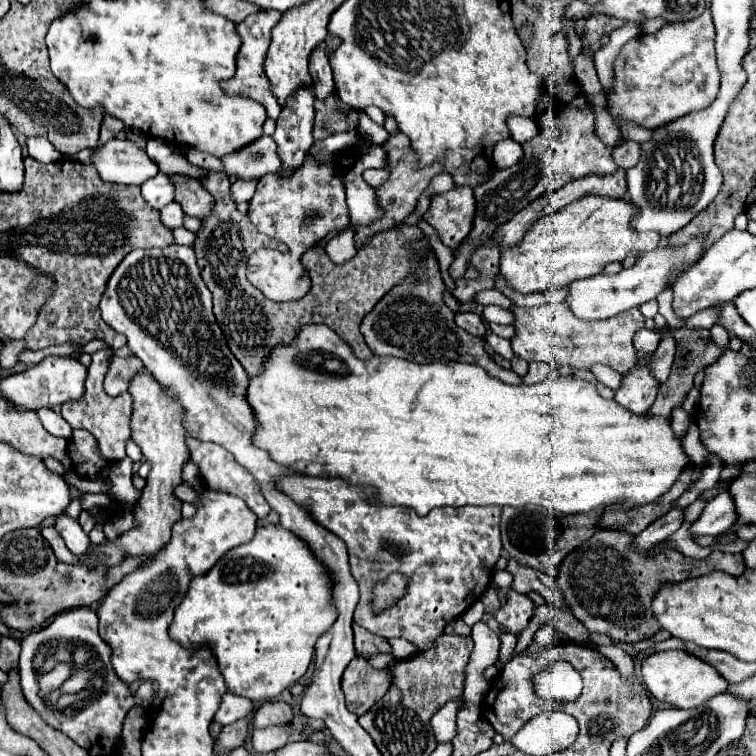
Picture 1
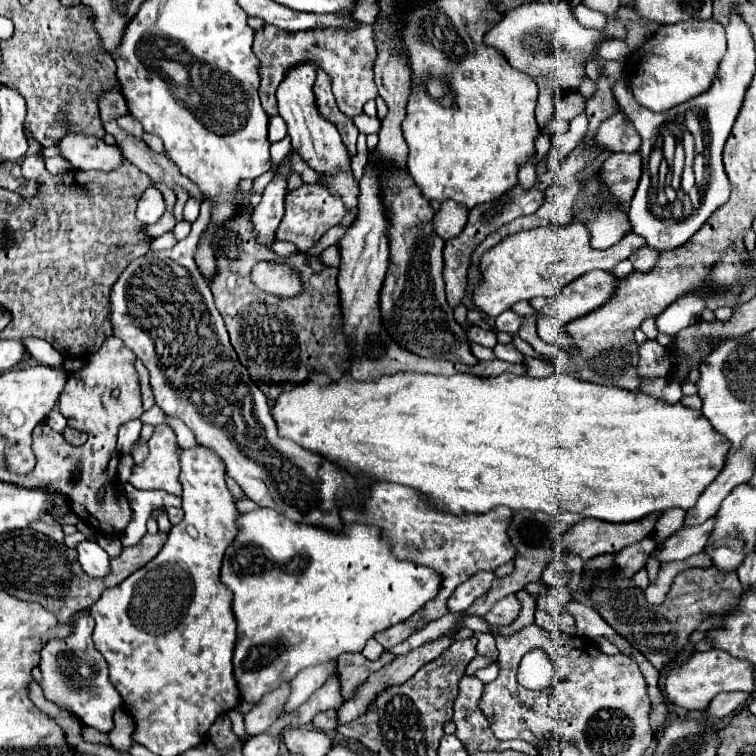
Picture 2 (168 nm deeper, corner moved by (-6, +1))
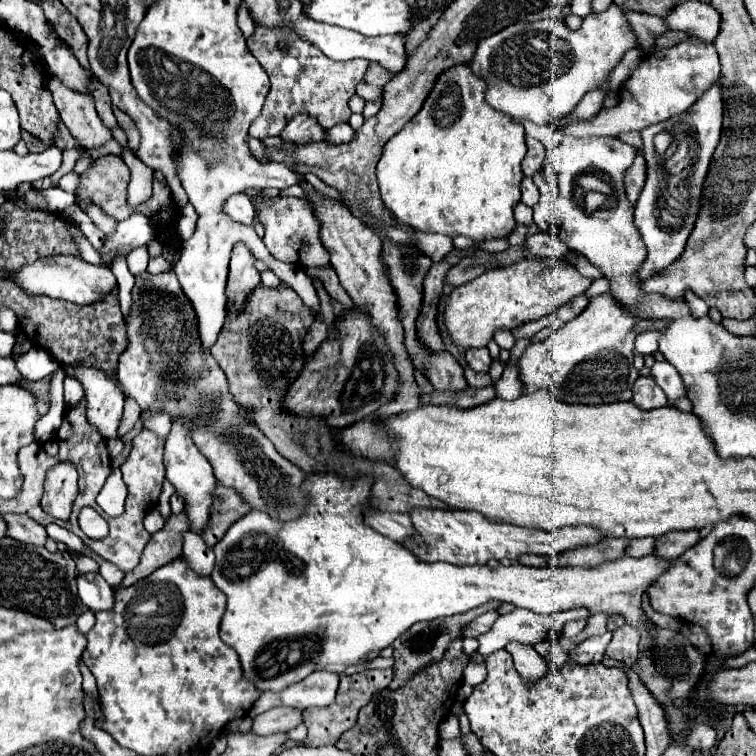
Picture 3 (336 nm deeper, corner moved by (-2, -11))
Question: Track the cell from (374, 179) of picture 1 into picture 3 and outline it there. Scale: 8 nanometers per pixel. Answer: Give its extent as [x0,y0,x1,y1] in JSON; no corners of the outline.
[281,114,327,144]

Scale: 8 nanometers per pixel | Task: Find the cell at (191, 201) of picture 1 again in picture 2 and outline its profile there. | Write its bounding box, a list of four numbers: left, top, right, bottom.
[103,122,199,196]

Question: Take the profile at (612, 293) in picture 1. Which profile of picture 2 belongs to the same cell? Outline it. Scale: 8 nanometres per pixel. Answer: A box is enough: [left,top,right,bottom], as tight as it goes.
[547,272,617,328]

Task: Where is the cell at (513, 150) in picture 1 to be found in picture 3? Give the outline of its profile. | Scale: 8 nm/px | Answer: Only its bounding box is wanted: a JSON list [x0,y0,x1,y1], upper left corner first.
[515,202,533,224]

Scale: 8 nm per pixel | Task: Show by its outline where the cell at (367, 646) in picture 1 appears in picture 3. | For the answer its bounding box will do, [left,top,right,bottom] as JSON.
[303,670,393,746]

